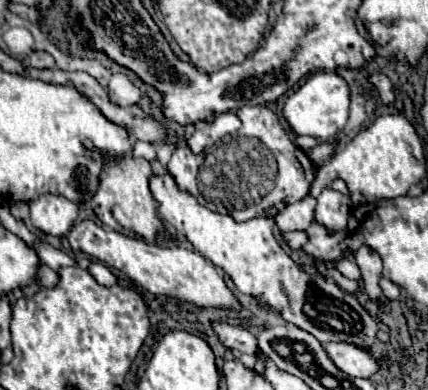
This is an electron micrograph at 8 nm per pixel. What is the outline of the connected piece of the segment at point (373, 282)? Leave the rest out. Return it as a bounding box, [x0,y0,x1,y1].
[356,246,382,302]

